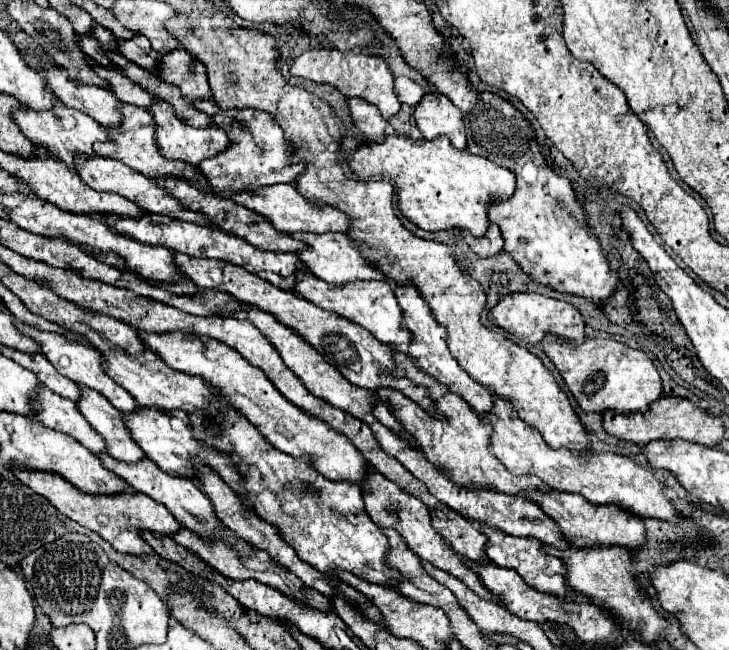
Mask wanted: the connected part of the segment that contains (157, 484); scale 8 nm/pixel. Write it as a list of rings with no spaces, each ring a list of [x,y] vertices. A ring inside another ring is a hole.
[[[99,452],[97,458],[101,458],[101,464],[111,470],[113,474],[117,474],[119,478],[123,478],[125,482],[129,482],[129,486],[133,486],[137,492],[147,494],[149,498],[157,500],[159,504],[163,504],[183,526],[187,526],[189,530],[201,534],[205,540],[213,540],[213,532],[215,528],[221,524],[217,520],[217,516],[213,514],[213,504],[209,502],[209,498],[201,492],[201,488],[189,480],[189,478],[175,478],[173,474],[165,474],[155,462],[151,462],[149,458],[143,458],[141,462],[135,464],[127,464],[121,460],[111,458],[107,452]]]

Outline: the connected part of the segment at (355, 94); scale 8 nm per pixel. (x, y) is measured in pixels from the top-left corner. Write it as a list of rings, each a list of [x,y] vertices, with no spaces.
[[[315,44],[311,50],[303,52],[299,58],[295,58],[289,72],[291,72],[291,76],[307,78],[317,84],[329,84],[347,98],[361,98],[361,100],[377,106],[385,120],[395,116],[401,108],[401,102],[397,100],[397,94],[393,88],[393,74],[389,70],[387,62],[383,58],[371,56],[363,50],[339,52],[335,48],[321,48],[319,44]]]

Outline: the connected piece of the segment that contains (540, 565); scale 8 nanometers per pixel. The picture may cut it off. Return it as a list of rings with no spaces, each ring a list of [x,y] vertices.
[[[481,526],[479,530],[481,530],[481,534],[487,536],[485,554],[497,566],[513,568],[515,572],[521,574],[521,578],[525,578],[525,582],[529,586],[533,586],[539,592],[547,592],[547,594],[555,594],[555,596],[565,596],[567,594],[569,586],[565,582],[565,566],[563,566],[563,562],[559,558],[543,552],[543,544],[537,542],[537,538],[517,538],[517,536],[503,534],[503,530],[491,530],[489,526]]]

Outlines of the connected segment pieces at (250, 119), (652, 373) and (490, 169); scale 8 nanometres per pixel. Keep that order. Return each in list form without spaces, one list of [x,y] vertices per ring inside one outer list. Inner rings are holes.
[[[211,98],[195,100],[191,104],[195,110],[211,116],[213,122],[223,128],[231,142],[227,150],[199,162],[199,168],[203,174],[207,174],[211,186],[215,186],[217,190],[255,190],[273,184],[293,184],[297,180],[305,164],[289,162],[289,154],[293,154],[293,150],[285,142],[281,126],[277,126],[277,122],[273,122],[267,112],[229,110],[221,114],[221,108]]]
[[[545,334],[541,348],[555,364],[577,404],[585,412],[645,412],[661,396],[661,376],[649,356],[617,340],[585,340],[575,346],[555,334]]]
[[[393,134],[393,136],[387,136],[379,144],[367,142],[367,144],[361,144],[353,152],[353,156],[349,158],[349,166],[359,178],[383,176],[383,178],[391,180],[397,186],[397,194],[399,194],[397,202],[399,202],[401,214],[405,218],[409,218],[421,230],[429,230],[429,232],[463,228],[463,230],[469,230],[475,238],[481,238],[481,234],[485,234],[485,230],[489,226],[489,220],[487,220],[489,200],[507,198],[515,190],[515,178],[513,178],[511,170],[497,166],[483,156],[473,156],[465,150],[459,152],[457,148],[451,146],[449,138],[445,138],[445,136],[437,136],[433,140],[413,140],[407,136]]]

